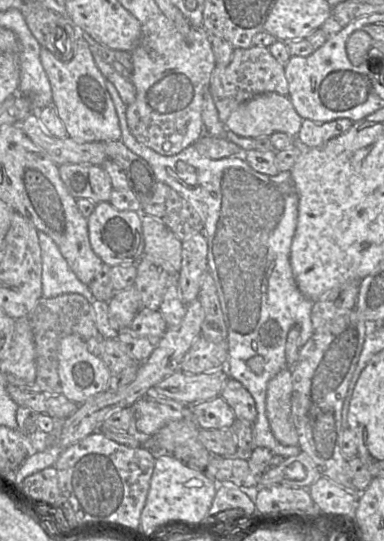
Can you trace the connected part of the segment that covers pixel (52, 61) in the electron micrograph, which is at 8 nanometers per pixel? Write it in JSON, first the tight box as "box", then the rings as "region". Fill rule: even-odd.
{"box":[40,38,121,142],"region":[[[79,38],[73,58],[68,62],[58,60],[48,49],[41,47],[40,62],[49,79],[52,91],[52,106],[62,120],[67,137],[77,142],[108,142],[121,138],[118,116],[106,87],[106,78],[95,64],[88,42]]]}

